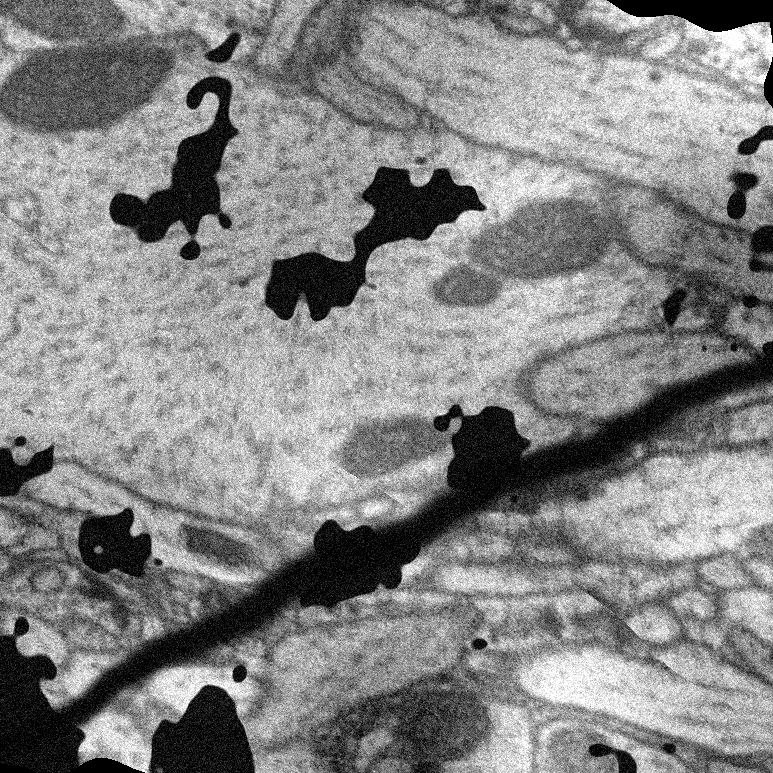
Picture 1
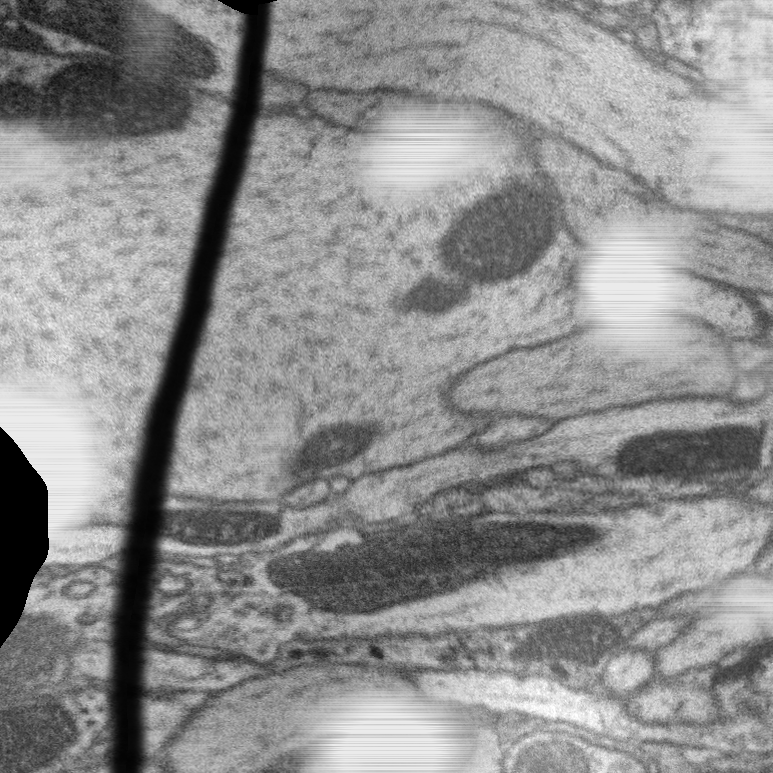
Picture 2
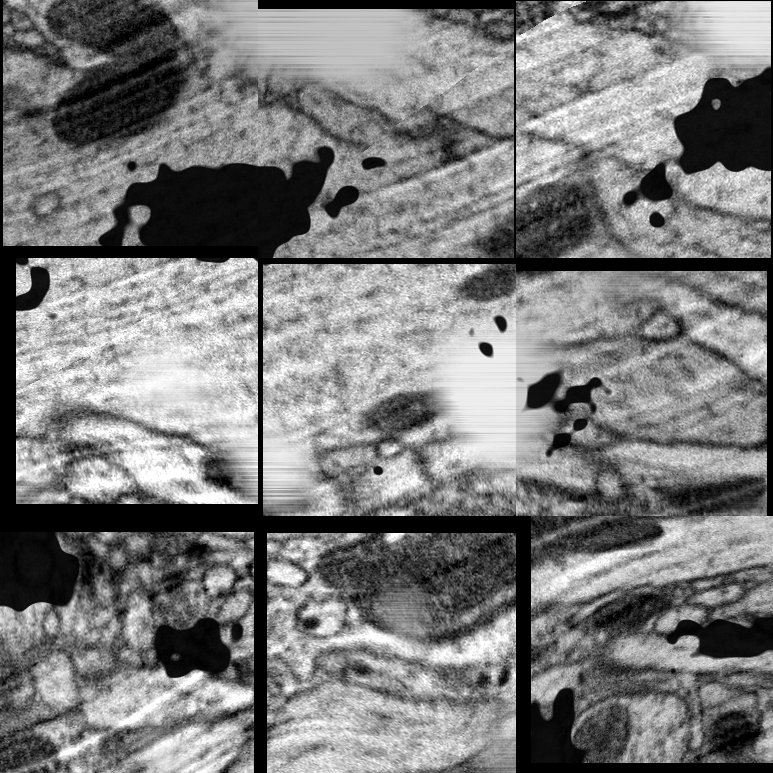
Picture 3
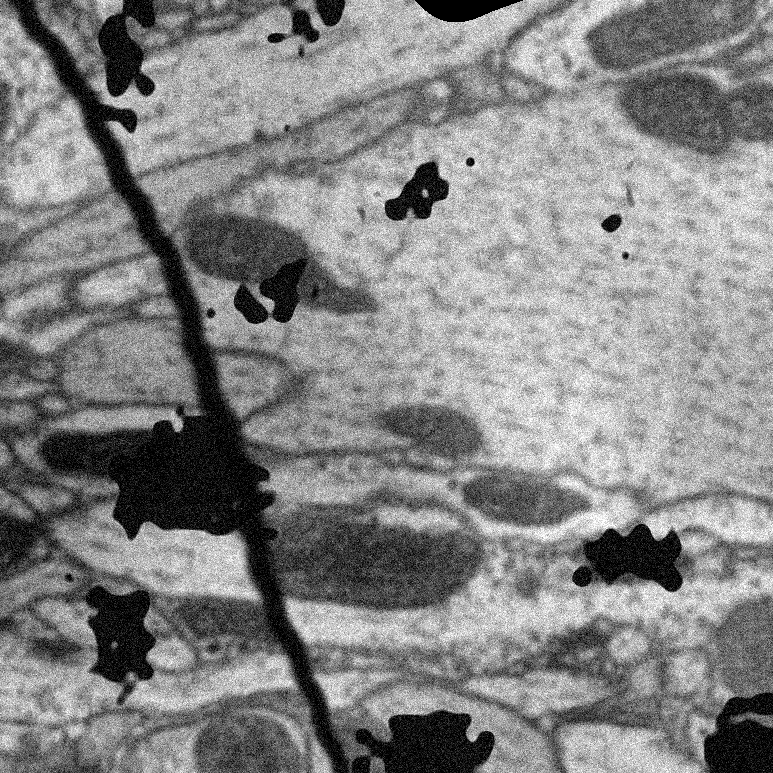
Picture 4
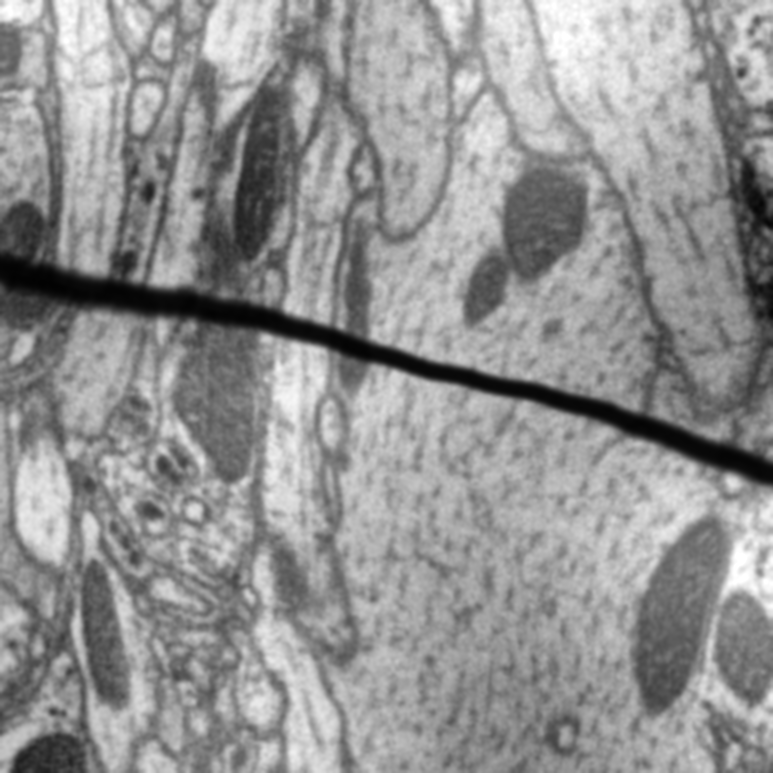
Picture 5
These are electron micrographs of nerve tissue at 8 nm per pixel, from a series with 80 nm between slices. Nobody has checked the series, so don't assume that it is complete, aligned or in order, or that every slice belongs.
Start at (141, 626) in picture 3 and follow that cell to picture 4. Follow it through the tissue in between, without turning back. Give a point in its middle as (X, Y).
(626, 647)

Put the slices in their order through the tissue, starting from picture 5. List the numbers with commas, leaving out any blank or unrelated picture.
5, 1, 3, 2, 4

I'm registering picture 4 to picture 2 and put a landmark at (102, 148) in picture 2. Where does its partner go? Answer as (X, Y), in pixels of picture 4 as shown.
(674, 154)

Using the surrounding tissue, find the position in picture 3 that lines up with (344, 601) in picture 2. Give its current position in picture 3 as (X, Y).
(400, 619)

